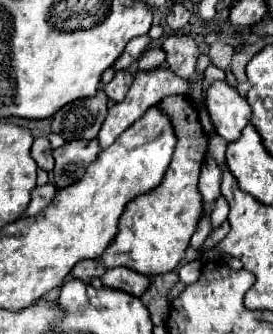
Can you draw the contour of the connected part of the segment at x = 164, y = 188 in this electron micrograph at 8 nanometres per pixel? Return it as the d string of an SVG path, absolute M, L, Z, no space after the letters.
M167 96L161 100L159 108L169 116L177 136L171 164L155 190L149 190L127 204L119 220L119 232L101 256L105 268L125 266L145 276L157 276L175 270L175 266L183 260L189 240L203 214L197 178L207 152L207 136L199 124L197 110L185 96Z

